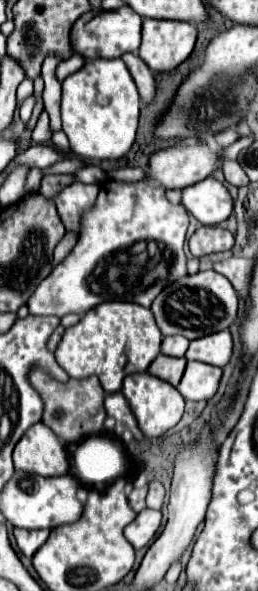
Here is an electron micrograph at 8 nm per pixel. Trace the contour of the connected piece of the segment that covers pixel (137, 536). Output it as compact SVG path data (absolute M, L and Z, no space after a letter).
M145 508L143 512L137 514L137 518L125 528L125 538L133 544L135 550L151 544L153 536L157 534L159 526L161 526L163 514L159 510L149 510Z

